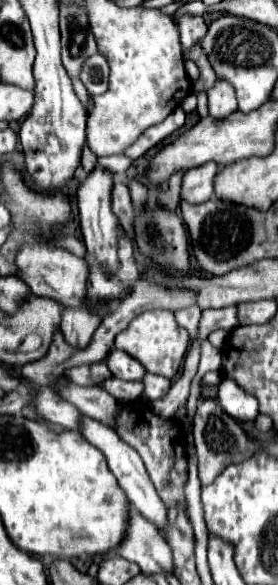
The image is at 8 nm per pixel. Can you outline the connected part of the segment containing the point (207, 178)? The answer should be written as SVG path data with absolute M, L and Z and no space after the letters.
M206 163L202 167L194 167L182 175L180 201L188 201L192 205L204 203L214 195L214 177L218 167L214 163Z

